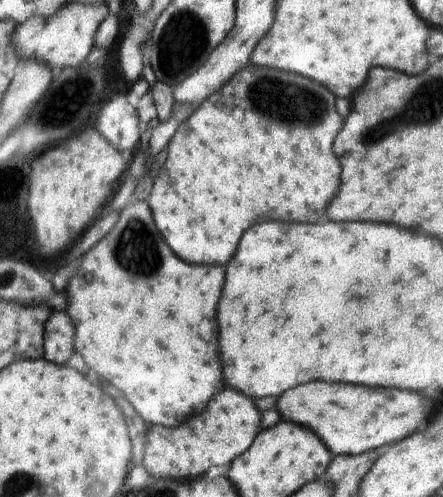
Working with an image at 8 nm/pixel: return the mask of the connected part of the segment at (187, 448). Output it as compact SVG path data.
M232 388L220 390L200 415L173 428L148 426L143 468L152 478L185 481L203 476L211 466L224 466L241 456L261 432L262 413L255 400Z

